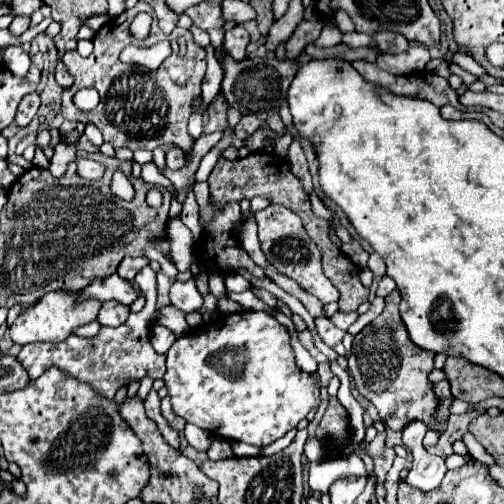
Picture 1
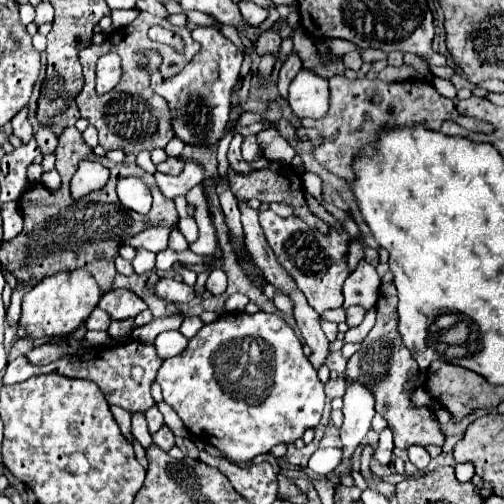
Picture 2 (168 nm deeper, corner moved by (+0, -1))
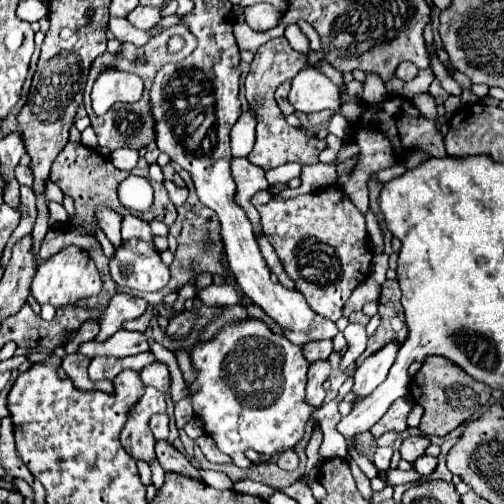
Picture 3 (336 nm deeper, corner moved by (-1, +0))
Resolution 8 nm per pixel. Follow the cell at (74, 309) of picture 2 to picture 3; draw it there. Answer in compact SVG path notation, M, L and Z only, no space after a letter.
M65 247L49 261L39 263L37 273L33 277L33 283L31 283L31 291L33 291L35 299L39 301L39 305L49 303L53 307L61 307L65 303L77 303L85 297L99 295L101 287L103 287L103 283L101 283L99 271L95 267L95 261L81 247Z

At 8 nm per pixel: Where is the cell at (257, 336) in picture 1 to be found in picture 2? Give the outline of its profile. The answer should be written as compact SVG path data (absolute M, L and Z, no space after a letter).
M236 312L236 314L224 314L220 316L216 322L206 324L194 338L188 340L188 346L172 356L166 358L158 370L158 384L162 388L164 400L174 408L174 412L180 416L180 420L184 422L186 430L192 432L192 436L204 444L210 444L214 448L218 448L224 456L236 460L238 466L244 466L244 462L252 460L256 454L266 454L270 452L272 446L284 442L284 444L292 444L294 440L302 438L306 428L314 428L318 426L320 418L322 418L322 408L324 408L324 384L320 382L316 368L312 364L308 364L308 358L302 352L302 342L298 340L298 336L294 334L294 330L280 318L274 314L266 314L266 312L256 312L256 314L246 314L246 312Z

